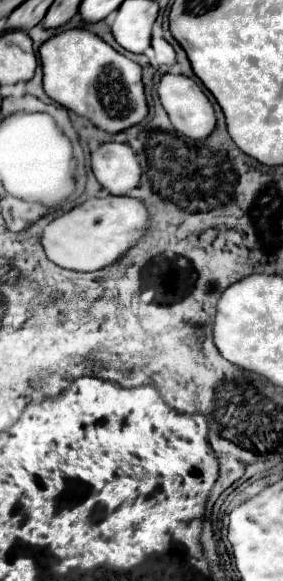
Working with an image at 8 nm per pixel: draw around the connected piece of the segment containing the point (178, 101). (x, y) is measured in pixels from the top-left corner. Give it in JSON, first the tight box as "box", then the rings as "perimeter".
{"box":[157,73,215,139],"perimeter":[[[165,73],[165,75],[161,75],[161,81],[157,85],[157,95],[179,135],[185,135],[189,139],[207,139],[213,133],[213,129],[215,129],[213,105],[209,103],[207,95],[199,89],[199,85],[193,79],[189,79],[185,75]]]}

